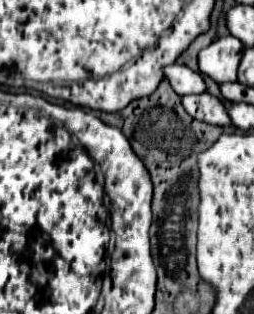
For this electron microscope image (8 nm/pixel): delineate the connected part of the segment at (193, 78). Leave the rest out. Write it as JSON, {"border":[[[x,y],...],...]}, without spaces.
{"border":[[[173,63],[173,65],[165,67],[165,77],[169,79],[169,83],[177,95],[191,95],[191,93],[207,91],[203,77],[185,65]]]}

